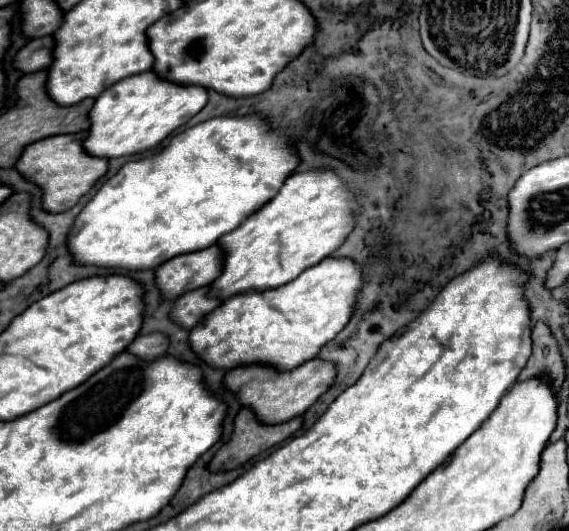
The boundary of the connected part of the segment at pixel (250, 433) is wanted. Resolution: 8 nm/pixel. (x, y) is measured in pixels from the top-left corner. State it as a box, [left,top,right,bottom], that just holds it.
[209,407,303,471]

